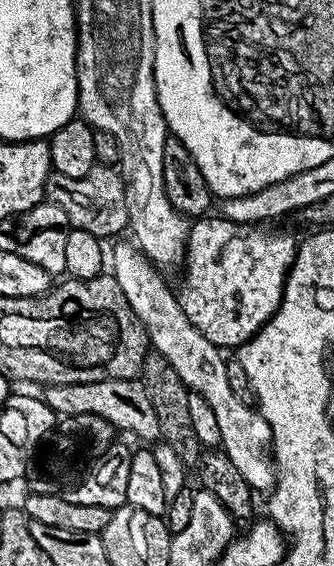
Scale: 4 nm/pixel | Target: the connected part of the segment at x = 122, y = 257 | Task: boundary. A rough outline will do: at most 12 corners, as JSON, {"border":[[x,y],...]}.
{"border":[[126,241],[110,271],[151,348],[210,405],[256,493],[276,485],[270,425],[238,401],[221,348]]}

